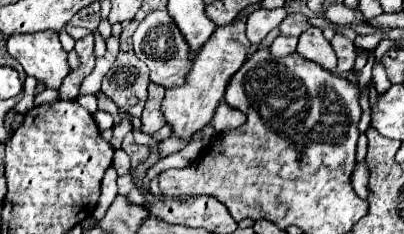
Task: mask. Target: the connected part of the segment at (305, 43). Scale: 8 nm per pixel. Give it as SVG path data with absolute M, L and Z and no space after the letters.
M312 27L312 29L308 29L306 33L302 33L296 51L298 51L302 57L306 57L306 59L316 61L316 63L318 63L320 67L324 67L326 71L330 71L330 73L336 71L336 65L338 65L336 53L334 53L330 41L324 39L322 29Z

